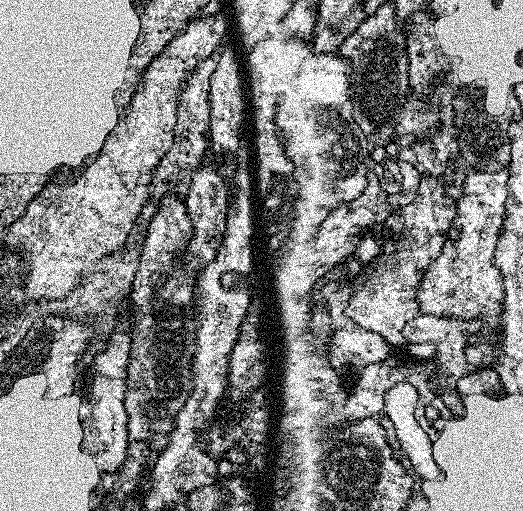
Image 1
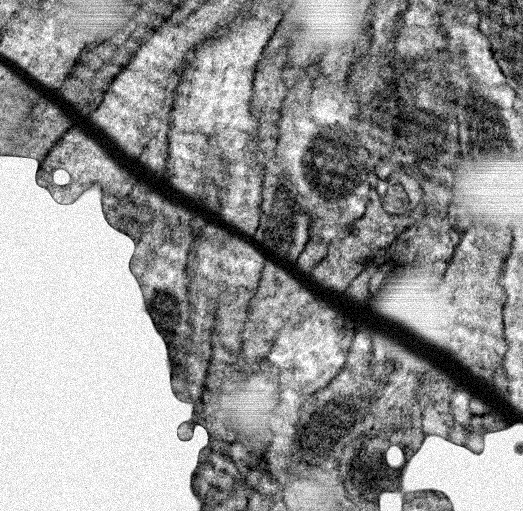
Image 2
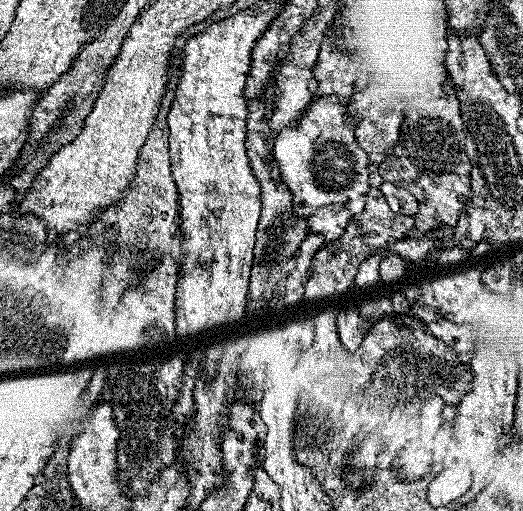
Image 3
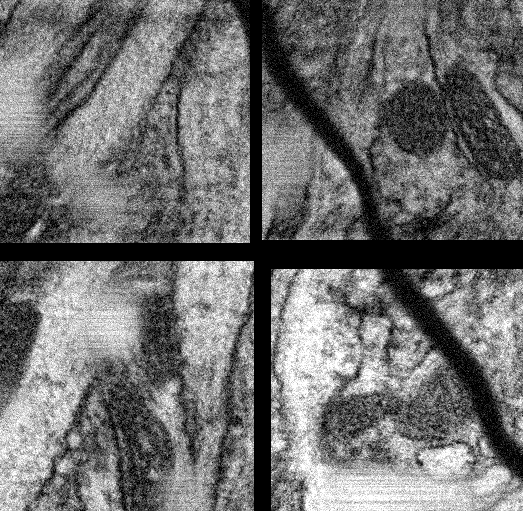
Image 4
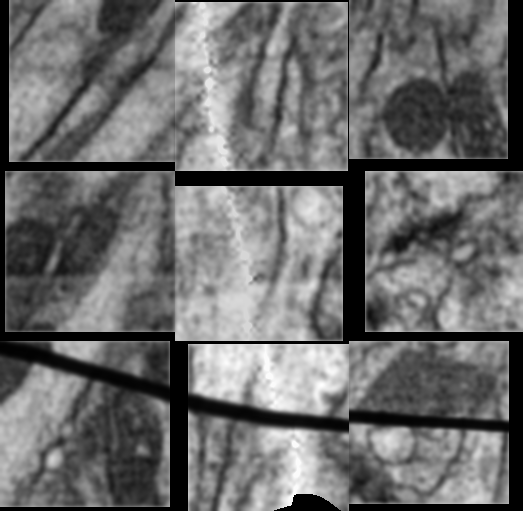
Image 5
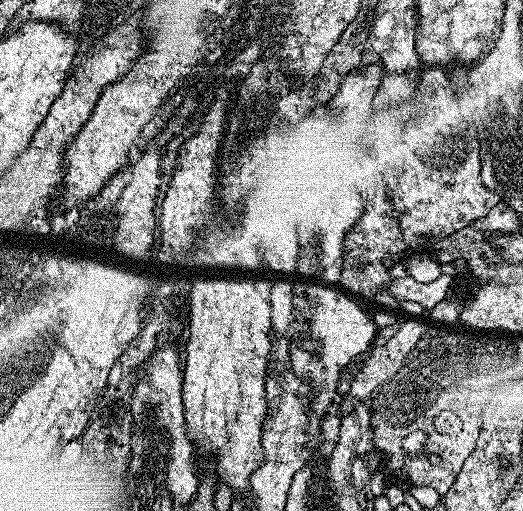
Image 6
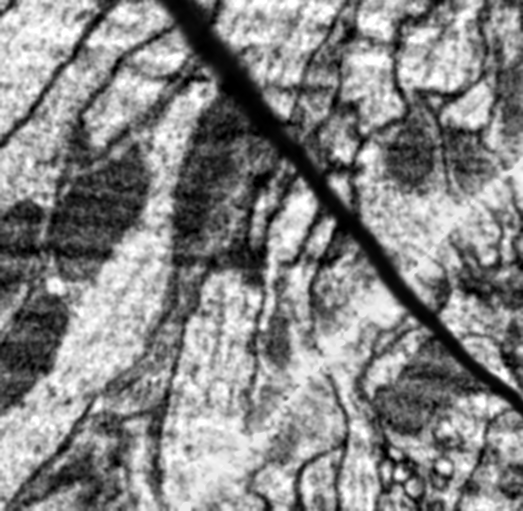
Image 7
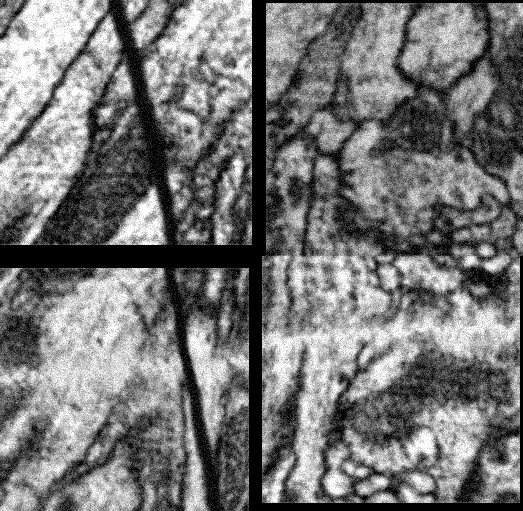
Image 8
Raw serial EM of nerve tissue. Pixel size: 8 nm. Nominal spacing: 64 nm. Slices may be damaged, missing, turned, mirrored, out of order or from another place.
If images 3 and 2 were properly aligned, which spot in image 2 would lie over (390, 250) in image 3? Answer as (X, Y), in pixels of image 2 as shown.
(382, 257)

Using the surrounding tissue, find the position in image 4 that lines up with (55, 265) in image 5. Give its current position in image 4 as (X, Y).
(38, 232)

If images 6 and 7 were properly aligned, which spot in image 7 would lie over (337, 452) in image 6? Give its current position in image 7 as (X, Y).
(348, 448)

